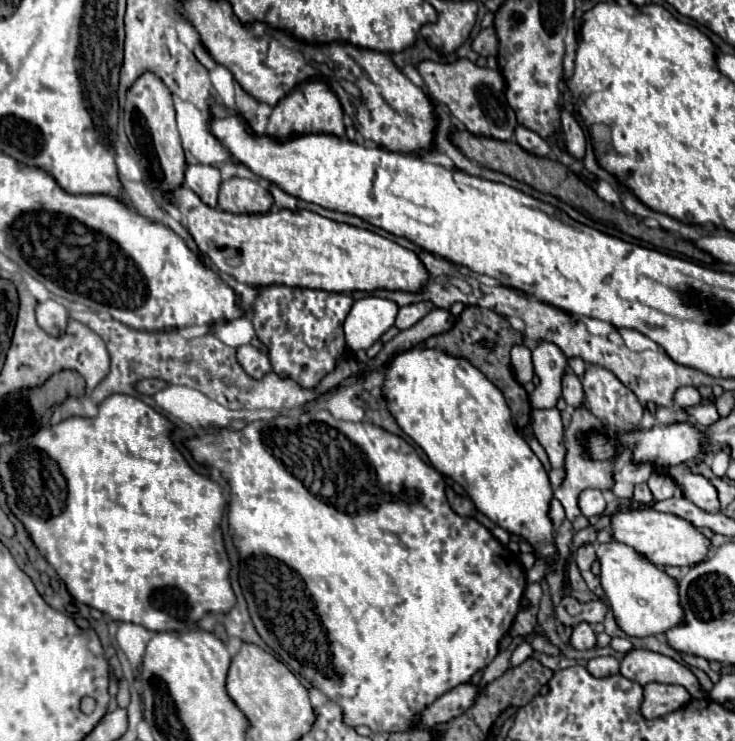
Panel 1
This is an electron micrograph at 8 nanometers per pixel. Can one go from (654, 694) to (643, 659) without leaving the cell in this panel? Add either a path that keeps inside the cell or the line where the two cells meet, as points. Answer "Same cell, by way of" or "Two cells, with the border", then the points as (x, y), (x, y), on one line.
Two cells, with the border (644, 687), (647, 684), (653, 682), (658, 682), (661, 684), (678, 684), (684, 686), (689, 691), (690, 699)

